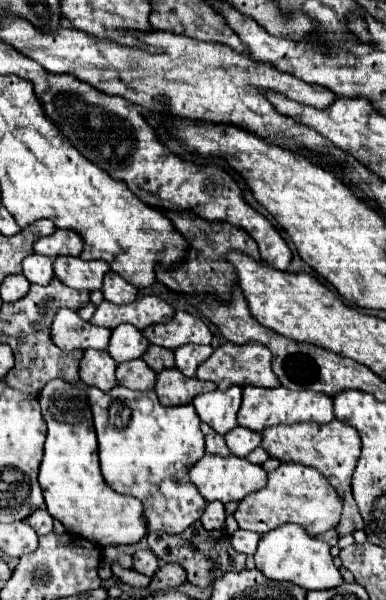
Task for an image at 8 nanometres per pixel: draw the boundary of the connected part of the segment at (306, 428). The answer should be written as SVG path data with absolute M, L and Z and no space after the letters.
M335 418L329 424L303 422L303 424L291 424L291 426L269 426L267 430L261 432L261 436L263 436L261 446L269 452L269 456L275 456L281 462L297 462L303 466L311 466L335 486L337 494L343 500L343 516L335 528L339 536L355 530L363 530L363 518L351 496L351 474L361 454L361 438L357 436L355 428L349 428L349 424Z

